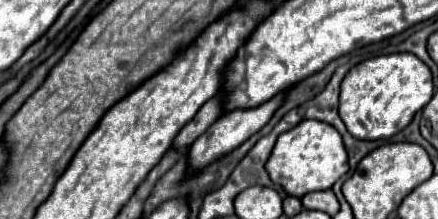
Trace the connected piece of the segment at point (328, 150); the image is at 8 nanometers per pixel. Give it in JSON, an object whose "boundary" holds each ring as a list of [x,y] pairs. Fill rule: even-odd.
{"boundary":[[[302,120],[296,128],[278,136],[278,142],[266,162],[270,180],[282,186],[290,196],[302,198],[308,192],[328,190],[338,178],[348,172],[348,154],[342,136],[326,122]]]}

